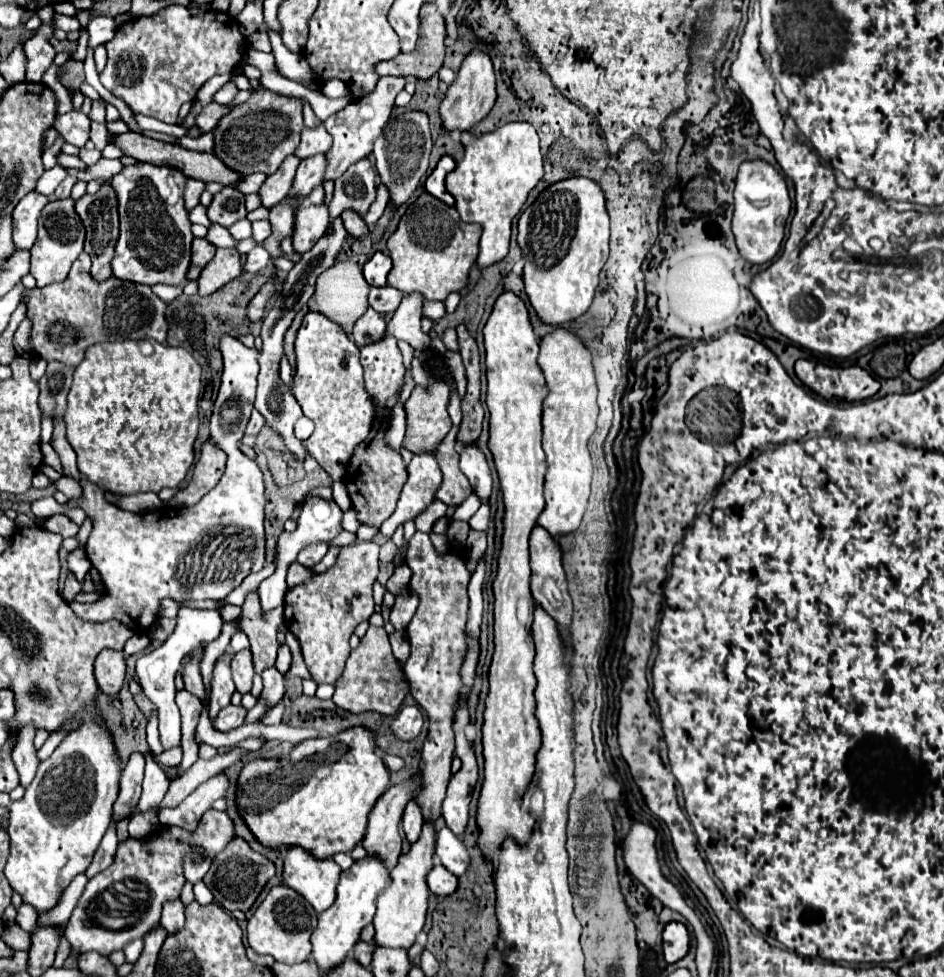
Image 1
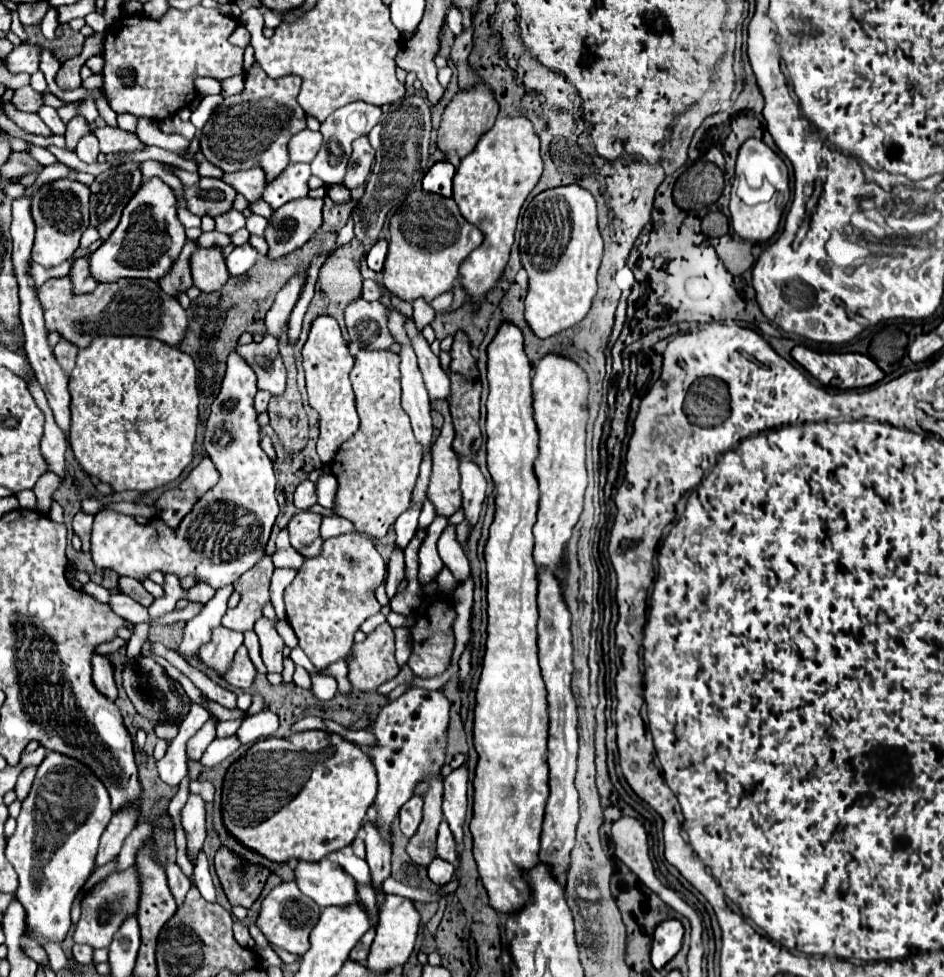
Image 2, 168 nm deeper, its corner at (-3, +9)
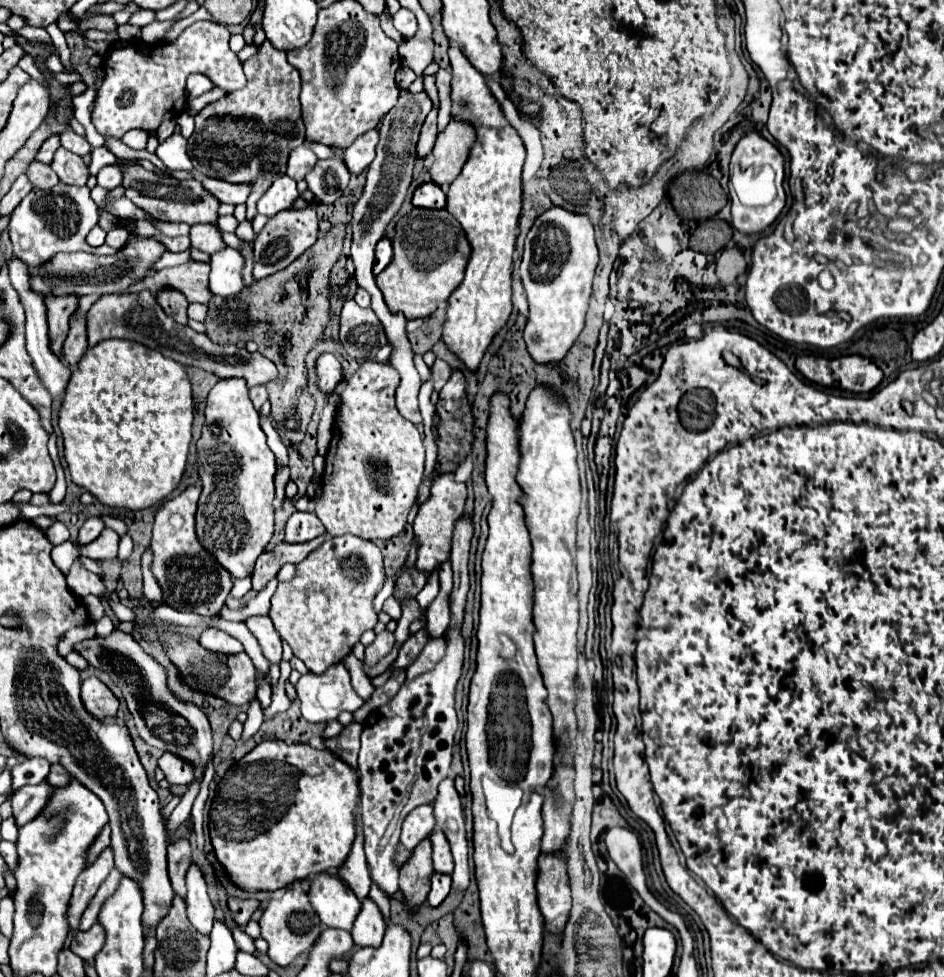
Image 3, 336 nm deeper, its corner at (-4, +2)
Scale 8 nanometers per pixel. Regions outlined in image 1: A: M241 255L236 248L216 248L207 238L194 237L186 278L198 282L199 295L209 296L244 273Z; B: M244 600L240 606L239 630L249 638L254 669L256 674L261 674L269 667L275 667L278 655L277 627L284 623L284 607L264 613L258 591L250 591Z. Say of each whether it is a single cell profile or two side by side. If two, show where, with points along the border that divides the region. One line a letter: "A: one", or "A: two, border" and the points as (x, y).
A: two, border (217, 248), (211, 259), (200, 271), (197, 280)
B: one

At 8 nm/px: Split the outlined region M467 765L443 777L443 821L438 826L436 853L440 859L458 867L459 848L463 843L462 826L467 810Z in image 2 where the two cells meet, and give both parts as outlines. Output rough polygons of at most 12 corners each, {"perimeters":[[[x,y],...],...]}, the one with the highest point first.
{"perimeters":[[[465,764],[443,777],[443,820],[459,848],[467,812]],[[448,822],[438,826],[436,853],[458,867],[459,847]]]}

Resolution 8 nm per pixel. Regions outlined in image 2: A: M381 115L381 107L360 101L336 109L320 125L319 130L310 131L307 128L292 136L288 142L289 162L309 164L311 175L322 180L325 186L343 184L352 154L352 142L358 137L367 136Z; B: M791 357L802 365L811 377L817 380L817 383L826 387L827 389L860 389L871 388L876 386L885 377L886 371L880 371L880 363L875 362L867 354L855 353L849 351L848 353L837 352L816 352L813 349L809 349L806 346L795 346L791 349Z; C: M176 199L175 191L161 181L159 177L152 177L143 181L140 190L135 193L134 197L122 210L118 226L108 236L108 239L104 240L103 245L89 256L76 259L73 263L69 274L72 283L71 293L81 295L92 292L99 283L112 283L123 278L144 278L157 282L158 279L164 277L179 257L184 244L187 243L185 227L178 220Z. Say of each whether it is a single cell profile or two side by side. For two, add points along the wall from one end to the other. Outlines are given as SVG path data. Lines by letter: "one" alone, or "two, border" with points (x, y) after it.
A: two, border (319, 130), (322, 137), (321, 144), (309, 164)
B: one
C: two, border (89, 256), (88, 269), (91, 276), (98, 283)

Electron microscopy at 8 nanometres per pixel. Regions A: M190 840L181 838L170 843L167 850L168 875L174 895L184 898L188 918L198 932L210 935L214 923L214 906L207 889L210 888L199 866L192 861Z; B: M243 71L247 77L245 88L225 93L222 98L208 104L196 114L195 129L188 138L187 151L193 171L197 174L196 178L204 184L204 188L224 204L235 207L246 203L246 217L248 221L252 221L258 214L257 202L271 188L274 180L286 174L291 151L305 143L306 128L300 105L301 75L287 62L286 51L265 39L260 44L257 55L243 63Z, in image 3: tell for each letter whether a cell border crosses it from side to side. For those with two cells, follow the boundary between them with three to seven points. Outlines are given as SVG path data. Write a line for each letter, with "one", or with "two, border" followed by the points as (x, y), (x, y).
A: two, border (192, 861), (184, 875), (184, 899)
B: two, border (197, 175), (209, 175), (236, 183), (250, 182), (252, 188), (246, 202)

